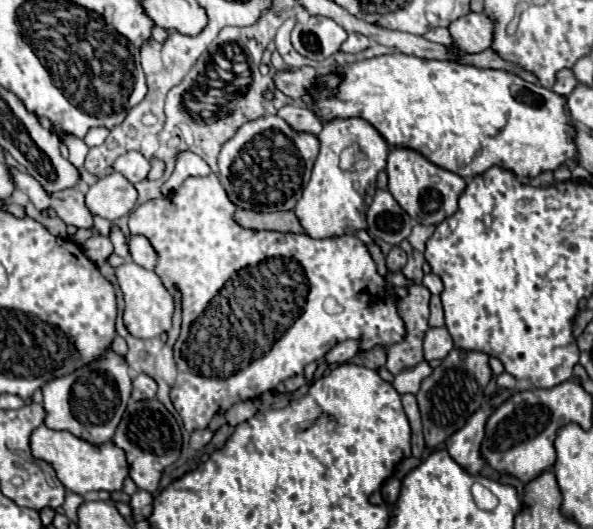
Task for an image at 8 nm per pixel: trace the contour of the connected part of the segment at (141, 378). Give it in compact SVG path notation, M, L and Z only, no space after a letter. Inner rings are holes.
M141 373L141 375L137 375L137 377L133 379L133 393L131 393L131 399L135 399L135 401L153 399L155 393L157 393L157 383L155 383L149 375Z

